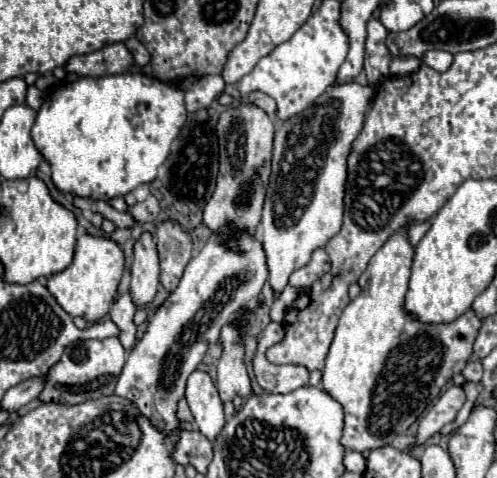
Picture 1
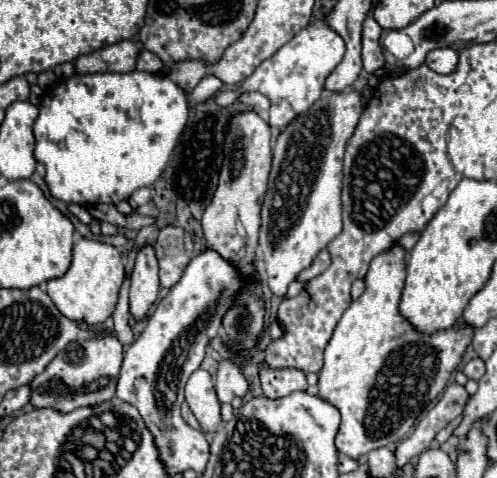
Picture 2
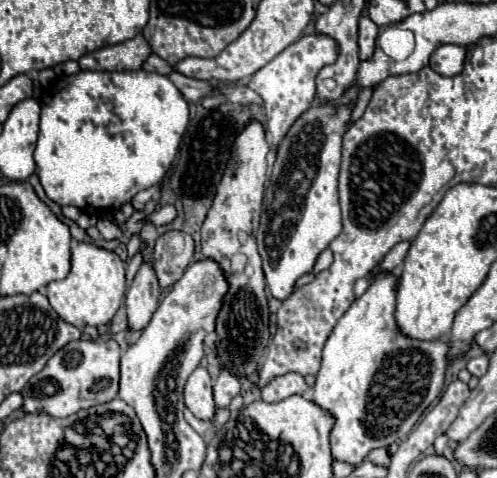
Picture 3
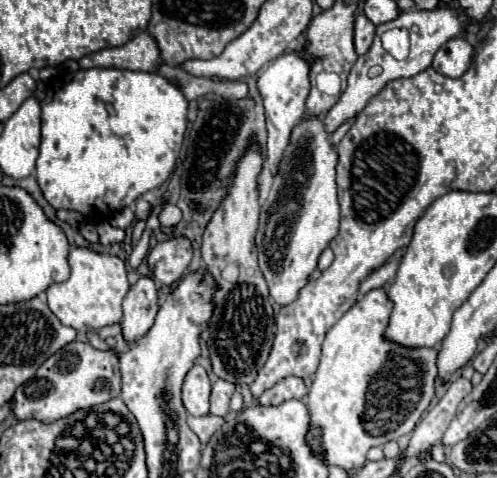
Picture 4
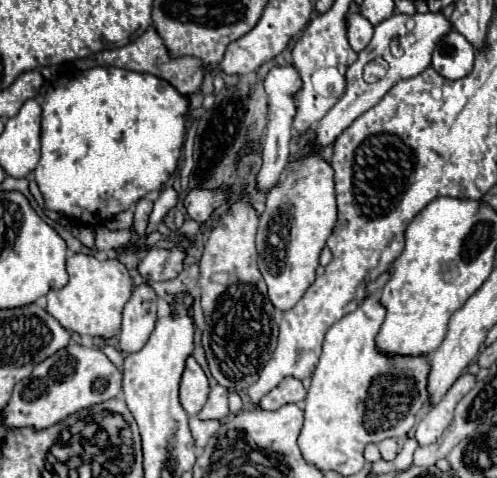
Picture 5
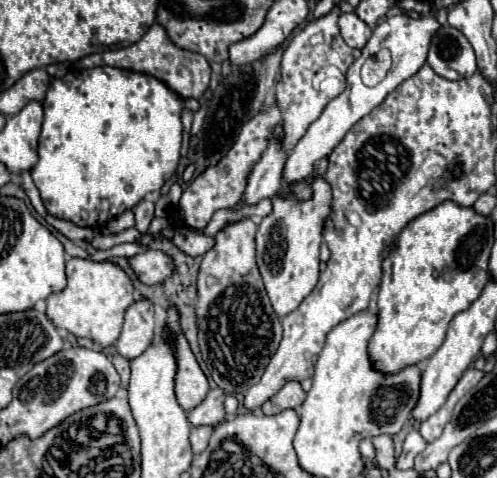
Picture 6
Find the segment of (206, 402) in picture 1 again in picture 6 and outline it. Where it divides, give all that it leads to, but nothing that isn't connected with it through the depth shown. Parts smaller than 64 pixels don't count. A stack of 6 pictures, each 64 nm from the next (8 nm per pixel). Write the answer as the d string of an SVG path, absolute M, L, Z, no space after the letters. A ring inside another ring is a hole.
M180 334L180 340L176 340L176 352L180 352L180 372L176 374L176 398L178 398L178 404L186 412L190 412L206 398L210 388L204 372L200 370L182 334Z

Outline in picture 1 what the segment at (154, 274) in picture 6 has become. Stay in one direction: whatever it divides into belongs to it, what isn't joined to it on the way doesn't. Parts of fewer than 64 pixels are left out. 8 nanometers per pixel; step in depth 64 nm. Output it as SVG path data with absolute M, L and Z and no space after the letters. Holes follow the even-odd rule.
M164 220L156 230L156 246L160 252L160 282L172 292L190 260L190 234L174 220Z

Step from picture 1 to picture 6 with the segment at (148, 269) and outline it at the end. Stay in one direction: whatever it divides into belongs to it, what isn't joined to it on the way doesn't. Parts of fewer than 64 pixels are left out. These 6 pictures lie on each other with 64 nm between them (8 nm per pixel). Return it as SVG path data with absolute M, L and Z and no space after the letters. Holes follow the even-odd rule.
M148 298L136 300L124 316L124 328L116 342L116 352L126 360L132 360L148 348L154 338L154 306Z

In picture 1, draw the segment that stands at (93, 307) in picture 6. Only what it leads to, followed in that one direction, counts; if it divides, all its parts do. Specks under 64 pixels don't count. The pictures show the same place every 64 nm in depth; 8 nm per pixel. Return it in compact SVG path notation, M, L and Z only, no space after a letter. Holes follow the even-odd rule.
M82 234L78 236L72 264L62 272L52 274L46 286L70 316L82 316L86 322L98 322L108 314L112 306L122 272L124 272L124 252L114 240L104 236Z

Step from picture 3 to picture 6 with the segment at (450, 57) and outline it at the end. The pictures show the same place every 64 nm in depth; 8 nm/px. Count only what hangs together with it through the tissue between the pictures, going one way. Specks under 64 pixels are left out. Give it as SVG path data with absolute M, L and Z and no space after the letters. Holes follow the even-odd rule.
M448 24L442 26L432 38L428 64L438 76L446 80L462 80L476 72L476 56L470 42L460 30Z

